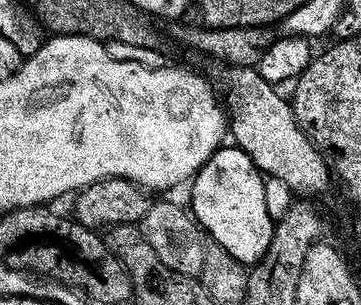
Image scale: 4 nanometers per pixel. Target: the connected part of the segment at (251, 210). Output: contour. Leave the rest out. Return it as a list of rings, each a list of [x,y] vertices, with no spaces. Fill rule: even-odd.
[[[236,145],[218,147],[191,180],[191,214],[202,232],[210,240],[213,238],[216,246],[246,265],[260,263],[263,253],[267,253],[267,245],[271,245],[275,222],[267,213],[265,180],[266,176],[254,165],[251,157],[247,157],[247,153],[243,153],[243,149]]]

